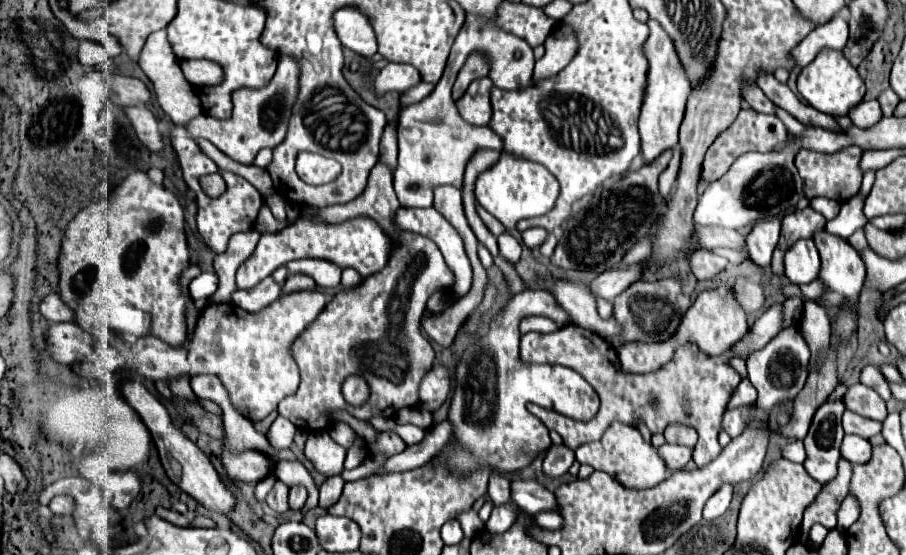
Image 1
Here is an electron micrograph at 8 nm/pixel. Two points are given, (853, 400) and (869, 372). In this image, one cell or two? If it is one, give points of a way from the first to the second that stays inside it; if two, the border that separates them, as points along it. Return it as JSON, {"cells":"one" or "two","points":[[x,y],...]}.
{"cells":"two","points":[[860,383],[873,388],[887,402]]}

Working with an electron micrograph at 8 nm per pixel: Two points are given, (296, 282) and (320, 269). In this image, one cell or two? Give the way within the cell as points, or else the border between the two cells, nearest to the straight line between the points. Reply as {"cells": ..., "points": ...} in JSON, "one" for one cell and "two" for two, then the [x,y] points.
{"cells":"two","points":[[288,275],[304,274],[310,276],[313,280],[315,280],[319,289]]}

